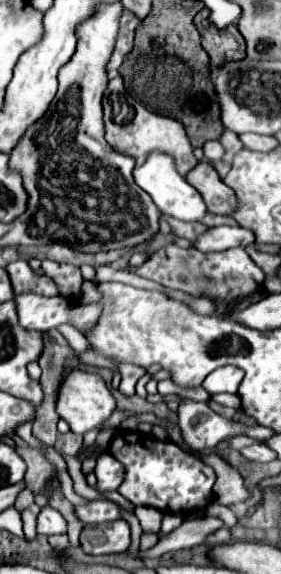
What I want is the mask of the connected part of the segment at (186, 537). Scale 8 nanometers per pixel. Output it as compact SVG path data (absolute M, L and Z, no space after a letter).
M203 516L199 520L183 522L177 530L173 530L163 540L159 540L155 548L151 548L149 552L141 552L141 558L159 558L165 552L173 552L173 550L193 548L193 546L205 544L205 538L209 534L213 534L215 530L219 530L221 526L223 526L223 520L215 518L215 516Z

